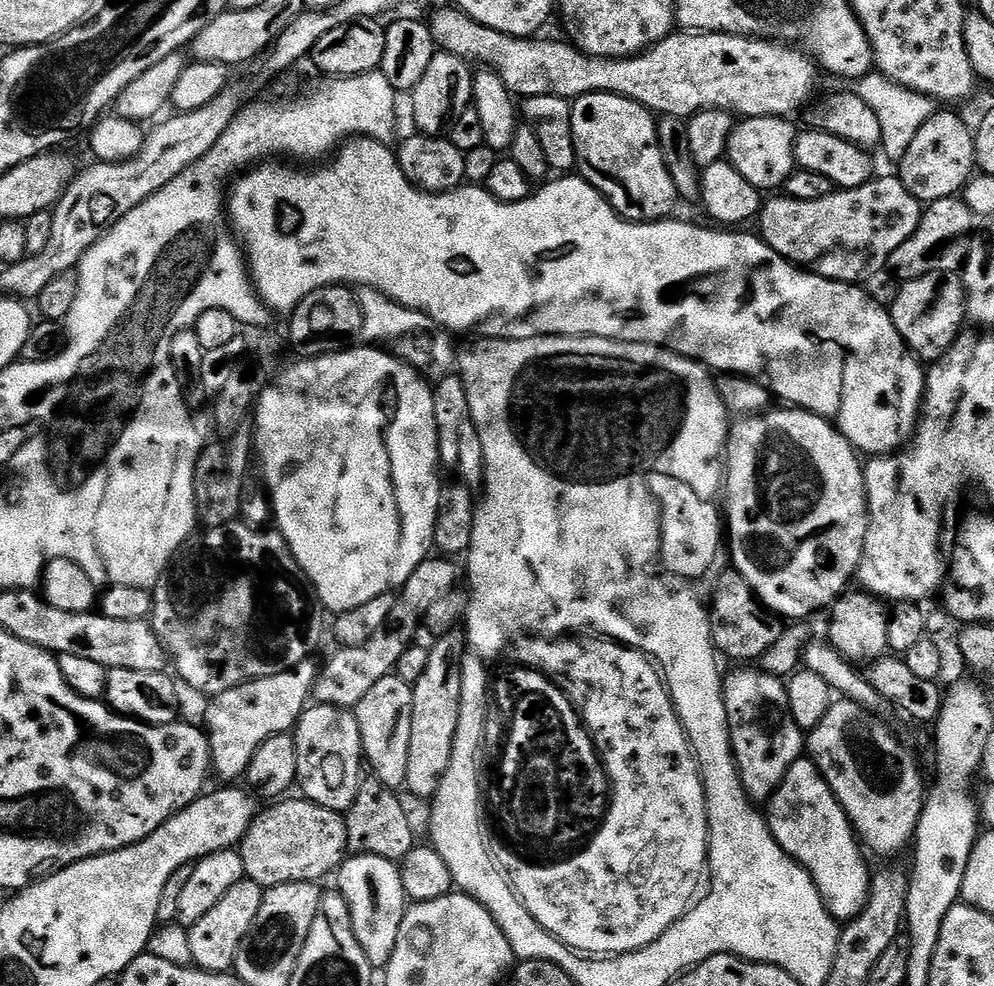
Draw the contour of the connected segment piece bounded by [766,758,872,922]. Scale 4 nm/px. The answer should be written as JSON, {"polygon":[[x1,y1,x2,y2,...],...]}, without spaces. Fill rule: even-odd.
{"polygon":[[801,758,792,764,767,808,768,828,778,846,812,876,832,919,837,922,856,919,868,905,872,876,860,853,862,844,851,820,811,759]]}

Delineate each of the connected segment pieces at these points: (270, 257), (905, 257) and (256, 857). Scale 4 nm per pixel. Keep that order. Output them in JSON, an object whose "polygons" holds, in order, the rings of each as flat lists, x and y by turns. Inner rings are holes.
{"polygons":[[[352,138,331,157,332,164,326,165,325,168,316,168,313,172,299,172,296,168,279,168,276,162,264,162,248,170,253,172,245,171,245,176,233,186,232,201,229,204,227,201,226,212,227,215,228,212,232,215,232,224,237,232,235,235,244,236,243,243,250,259,250,279,260,299,269,309,276,311,277,308,278,311,288,314,298,307,302,298,306,298,306,294,314,290,331,284,360,284,359,286,364,288,375,288,377,292,383,292,402,306,425,312,442,328,453,334,484,328,483,335,494,340,525,340,539,336,597,336,603,340,653,344,666,348,669,352,687,356,689,360,697,361,705,368,720,374,760,378,765,372,771,391,775,395,777,392,784,399,781,401,828,420,851,442,853,448,861,453,869,452,867,455,872,458,903,449,906,441,915,433,922,416,925,369,921,361,912,355,902,334,894,326,891,311,885,305,879,304,873,296,869,296,863,287,827,280,815,272,798,268,790,261,782,259,759,235,747,236,744,230,711,232,710,229,699,228,696,224,683,224,682,221,676,220,677,218,651,222,626,220,611,208,608,199,594,185,576,174,556,178,553,184,545,183,541,192,540,189,533,191,528,199,513,204,502,202,484,186,461,186,453,188,450,192,425,192,423,188,411,184,406,174,402,174,397,153,393,149,391,152,388,147,387,143,378,140]],[[959,195,927,205,920,213,918,230,914,230,914,234,910,234,910,238,906,238,906,242,902,242,894,254,890,254,888,268,892,275,897,281,903,282,923,276,959,273,969,252,974,248,972,220,974,221,974,213]],[[284,798,273,803,252,822,248,833,238,845,238,851,244,863,244,875,253,880,260,888,273,888,290,882,320,882,336,867,345,863,348,852,348,822,341,813,318,806,312,800]]]}

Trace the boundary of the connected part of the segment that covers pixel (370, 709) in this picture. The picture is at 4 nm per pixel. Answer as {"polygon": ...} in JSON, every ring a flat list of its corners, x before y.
{"polygon":[[399,674,382,678,370,688,370,694,355,706,356,721,364,747,364,758,371,775,376,776,386,787,400,790,405,787,406,762,410,762,410,718,412,717,412,685,406,683]]}

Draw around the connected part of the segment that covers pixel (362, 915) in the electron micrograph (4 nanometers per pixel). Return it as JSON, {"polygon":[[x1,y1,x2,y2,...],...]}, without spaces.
{"polygon":[[352,854,347,857,343,872,348,881,339,885,338,891,348,904,352,915,352,929,354,934,360,932,358,942,364,940,362,950,368,948,367,959,372,956,369,962,376,960,373,969,380,970,380,960,384,960,384,956,392,956,392,940,398,942,396,924,402,926,400,892,404,888,401,869,391,860]]}

